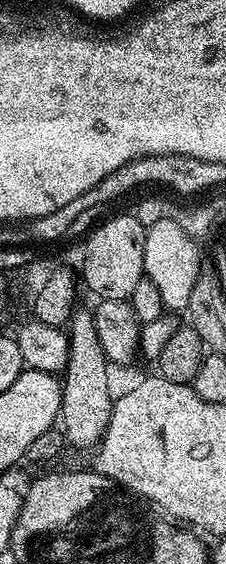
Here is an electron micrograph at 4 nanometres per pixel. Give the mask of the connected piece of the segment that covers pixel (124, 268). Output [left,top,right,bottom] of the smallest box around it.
[82,213,146,300]

